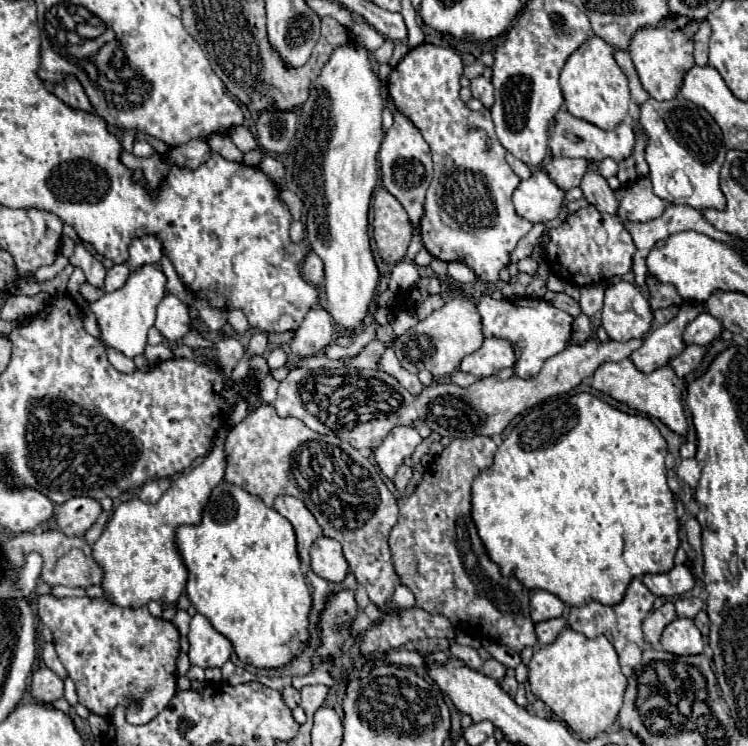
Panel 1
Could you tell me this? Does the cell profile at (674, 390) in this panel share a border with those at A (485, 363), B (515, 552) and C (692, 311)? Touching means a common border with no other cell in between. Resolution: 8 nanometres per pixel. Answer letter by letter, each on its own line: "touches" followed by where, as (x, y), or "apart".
A: apart
B: touches (643, 414)
C: touches (646, 372)

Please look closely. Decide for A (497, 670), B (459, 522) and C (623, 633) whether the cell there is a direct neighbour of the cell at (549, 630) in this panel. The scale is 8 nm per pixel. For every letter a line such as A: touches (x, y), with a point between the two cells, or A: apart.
A: apart
B: touches (535, 635)
C: touches (566, 620)

